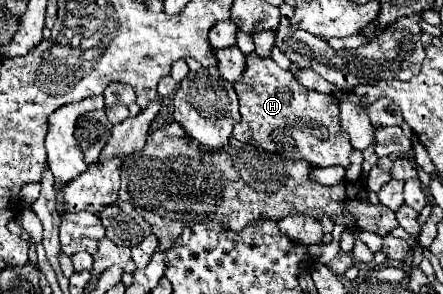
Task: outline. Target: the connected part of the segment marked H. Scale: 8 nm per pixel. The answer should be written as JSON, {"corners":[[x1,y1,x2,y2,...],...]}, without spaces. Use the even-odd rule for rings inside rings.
{"corners":[[247,56,247,68,241,80,235,82,239,96,241,122,233,128,233,138,277,152,291,160,307,160,315,166,349,166,349,154,353,152,349,136,339,123,339,100,333,94,321,94,305,90,289,70,281,70,271,58]]}

